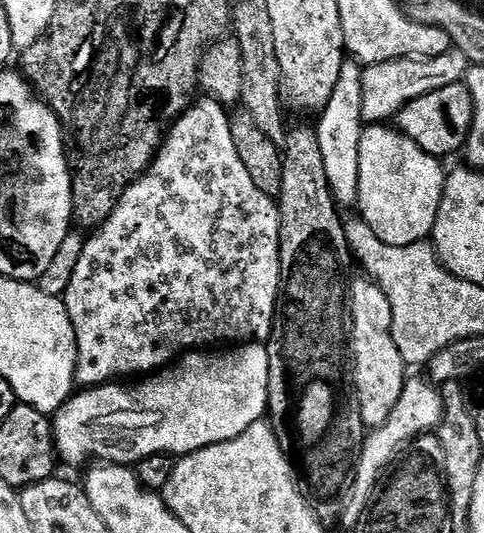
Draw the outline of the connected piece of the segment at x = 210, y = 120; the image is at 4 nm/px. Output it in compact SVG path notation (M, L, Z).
M205 97L193 102L192 106L167 128L164 142L148 170L128 186L114 213L87 236L82 257L78 257L78 269L70 277L70 285L62 296L70 321L76 334L76 381L81 388L99 387L113 381L124 381L127 375L148 377L153 373L175 364L185 353L201 349L216 349L221 345L243 345L249 341L263 344L271 340L272 329L278 314L278 304L282 298L280 281L280 209L277 200L262 193L253 178L242 165L238 149L232 136L232 120L223 103Z

